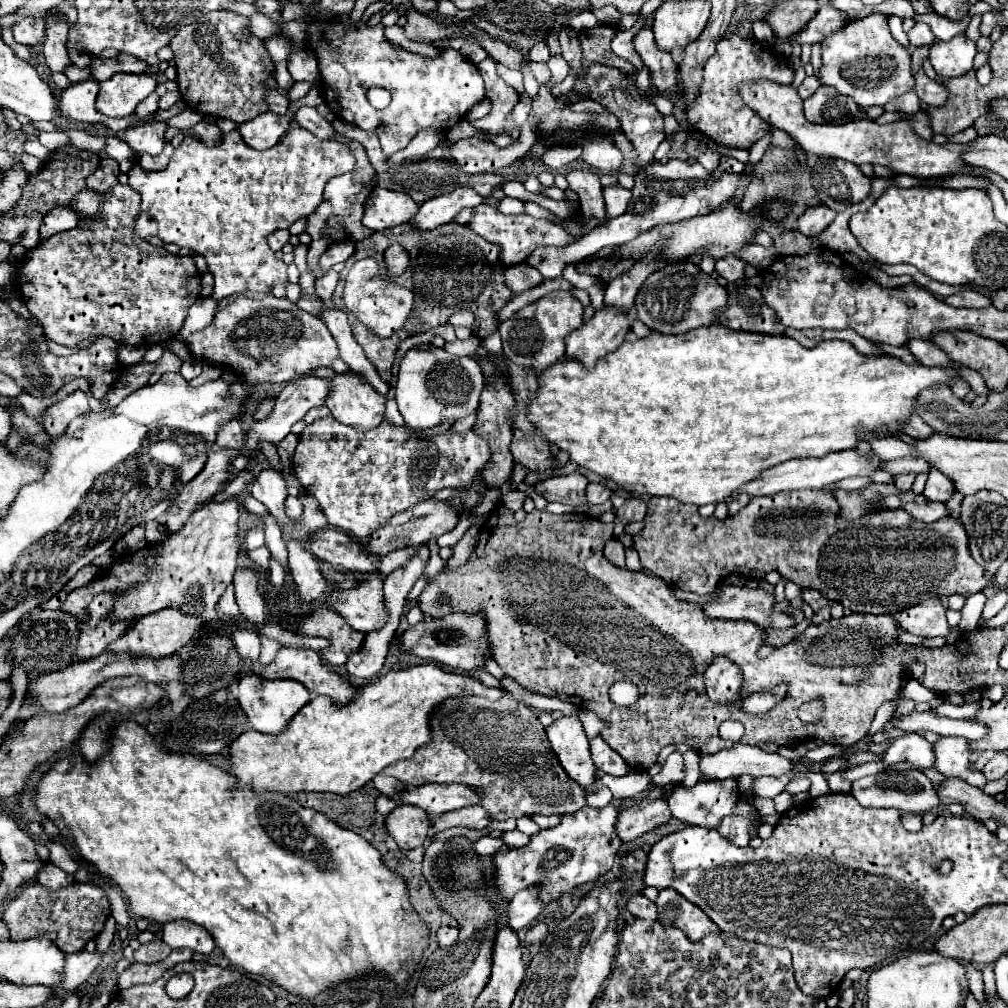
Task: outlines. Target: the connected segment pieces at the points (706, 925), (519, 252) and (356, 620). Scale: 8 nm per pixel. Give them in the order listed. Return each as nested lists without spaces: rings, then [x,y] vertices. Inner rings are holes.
[[[674,889],[660,891],[656,905],[658,905],[658,923],[682,929],[690,941],[700,941],[704,935],[720,931],[710,921],[710,917],[702,913],[702,909],[696,909],[694,903],[674,893]]]
[[[478,205],[474,209],[474,217],[470,219],[468,227],[478,233],[480,237],[484,237],[488,243],[494,243],[500,247],[500,261],[502,265],[516,265],[516,263],[524,263],[526,257],[536,249],[536,247],[564,247],[566,243],[572,243],[572,235],[566,233],[562,227],[546,221],[546,219],[534,219],[530,215],[504,215],[498,213],[498,209],[494,205]]]
[[[372,575],[362,585],[338,591],[338,597],[330,607],[340,613],[356,631],[374,631],[386,623],[386,607],[382,597],[382,577]]]

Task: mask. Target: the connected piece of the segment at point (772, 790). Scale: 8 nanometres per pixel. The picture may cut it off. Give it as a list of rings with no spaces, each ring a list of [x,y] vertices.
[[[782,775],[782,777],[756,777],[752,781],[752,791],[756,797],[774,799],[778,793],[784,791],[788,781],[790,781],[790,777],[786,777],[786,775]]]

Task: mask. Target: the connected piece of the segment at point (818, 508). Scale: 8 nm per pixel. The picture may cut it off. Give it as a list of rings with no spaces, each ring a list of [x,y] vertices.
[[[814,489],[752,497],[738,515],[726,517],[724,521],[716,517],[700,517],[696,505],[686,505],[672,497],[652,497],[648,501],[644,529],[632,535],[632,541],[644,571],[660,577],[670,587],[696,595],[712,593],[714,585],[732,573],[762,581],[766,573],[778,571],[800,589],[816,589],[828,601],[836,601],[850,611],[894,615],[896,607],[916,605],[928,597],[948,597],[954,593],[968,597],[990,583],[984,577],[984,569],[972,559],[966,531],[958,519],[946,515],[934,523],[924,523],[902,509],[886,509],[866,513],[866,517],[858,517],[858,521],[846,521],[846,517],[838,513],[838,501],[834,501],[834,495]]]

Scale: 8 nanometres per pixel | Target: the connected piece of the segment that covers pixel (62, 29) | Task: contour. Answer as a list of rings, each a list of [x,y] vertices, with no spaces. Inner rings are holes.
[[[48,19],[46,21],[46,41],[44,41],[44,57],[46,57],[46,65],[50,67],[52,73],[60,71],[64,73],[64,69],[68,65],[72,65],[68,51],[66,51],[66,37],[68,37],[68,21],[54,21]]]

